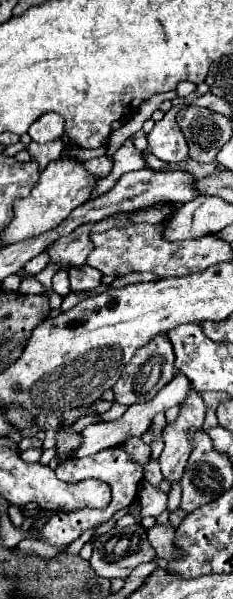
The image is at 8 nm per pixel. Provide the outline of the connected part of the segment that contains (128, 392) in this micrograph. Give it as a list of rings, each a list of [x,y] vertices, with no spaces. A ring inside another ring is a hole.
[[[166,335],[154,337],[144,349],[138,349],[132,361],[124,367],[124,373],[120,381],[112,387],[114,389],[114,399],[126,407],[140,403],[140,401],[150,401],[168,381],[174,377],[174,351]]]

